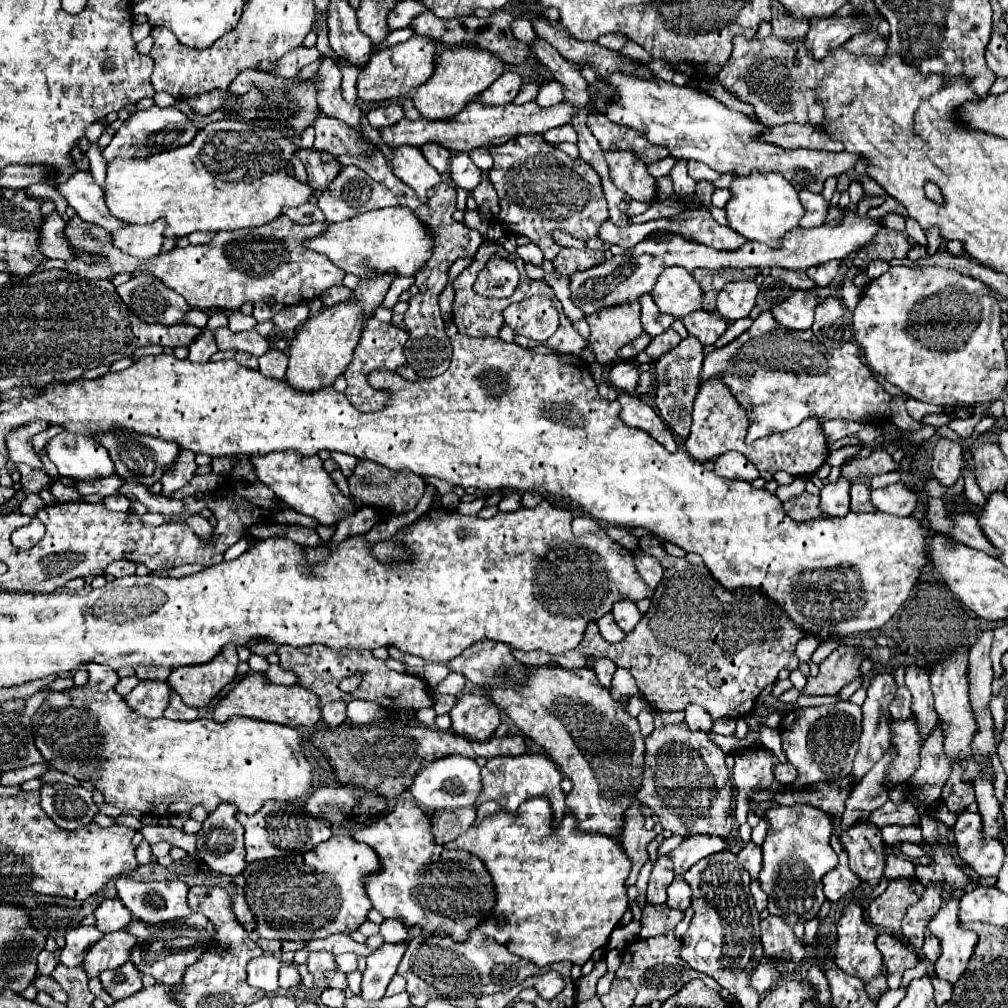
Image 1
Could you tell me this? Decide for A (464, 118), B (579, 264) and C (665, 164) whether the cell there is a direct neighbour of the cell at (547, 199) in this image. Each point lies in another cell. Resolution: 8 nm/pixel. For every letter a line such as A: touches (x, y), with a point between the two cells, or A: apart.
A: touches (514, 137)
B: touches (556, 255)
C: apart

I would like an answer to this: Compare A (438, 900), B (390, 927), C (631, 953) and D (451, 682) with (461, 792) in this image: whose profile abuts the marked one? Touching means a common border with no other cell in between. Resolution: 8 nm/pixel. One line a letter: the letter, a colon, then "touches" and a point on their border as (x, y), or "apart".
A: touches (419, 805)
B: apart
C: apart
D: apart

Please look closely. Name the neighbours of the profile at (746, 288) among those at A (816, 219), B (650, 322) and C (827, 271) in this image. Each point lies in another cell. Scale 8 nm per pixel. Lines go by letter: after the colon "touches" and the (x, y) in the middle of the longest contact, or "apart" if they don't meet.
A: apart
B: apart
C: apart

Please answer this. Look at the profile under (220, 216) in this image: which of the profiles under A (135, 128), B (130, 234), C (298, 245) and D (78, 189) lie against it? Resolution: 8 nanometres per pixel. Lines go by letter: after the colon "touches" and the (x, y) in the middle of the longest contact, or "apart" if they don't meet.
A: touches (156, 153)
B: touches (152, 221)
C: touches (249, 227)
D: touches (110, 211)

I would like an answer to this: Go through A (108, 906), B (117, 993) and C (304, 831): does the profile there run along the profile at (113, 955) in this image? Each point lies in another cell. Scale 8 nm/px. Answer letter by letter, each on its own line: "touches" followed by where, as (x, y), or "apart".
A: touches (114, 931)
B: touches (114, 968)
C: apart

